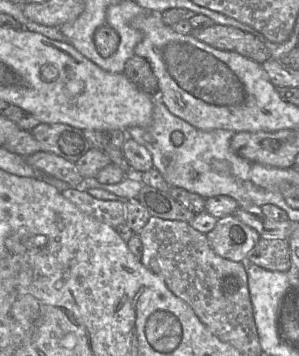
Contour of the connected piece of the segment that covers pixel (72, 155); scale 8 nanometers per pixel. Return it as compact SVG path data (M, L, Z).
M40 123L30 131L42 152L50 152L75 163L90 148L82 130L63 123Z

